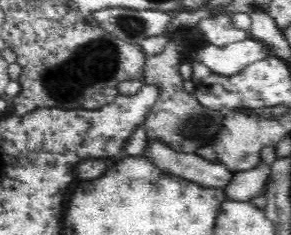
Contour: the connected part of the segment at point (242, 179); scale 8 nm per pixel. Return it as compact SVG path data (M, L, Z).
M260 162L252 169L235 172L228 185L225 185L225 196L230 201L251 201L263 195L271 172L271 165Z

